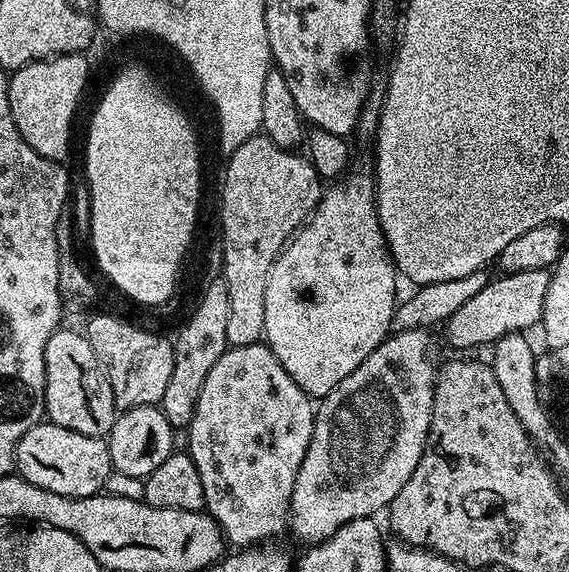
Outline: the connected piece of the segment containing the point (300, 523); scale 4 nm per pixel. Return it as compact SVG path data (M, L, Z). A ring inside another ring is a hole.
M417 327L408 331L396 331L387 336L337 389L318 400L315 407L313 437L309 437L309 449L305 449L305 461L297 469L291 490L290 534L295 534L303 545L322 543L333 537L337 529L349 521L378 516L378 511L390 508L393 497L401 493L401 485L413 477L417 461L427 444L427 434L433 411L436 364L431 364L435 343L430 330Z

